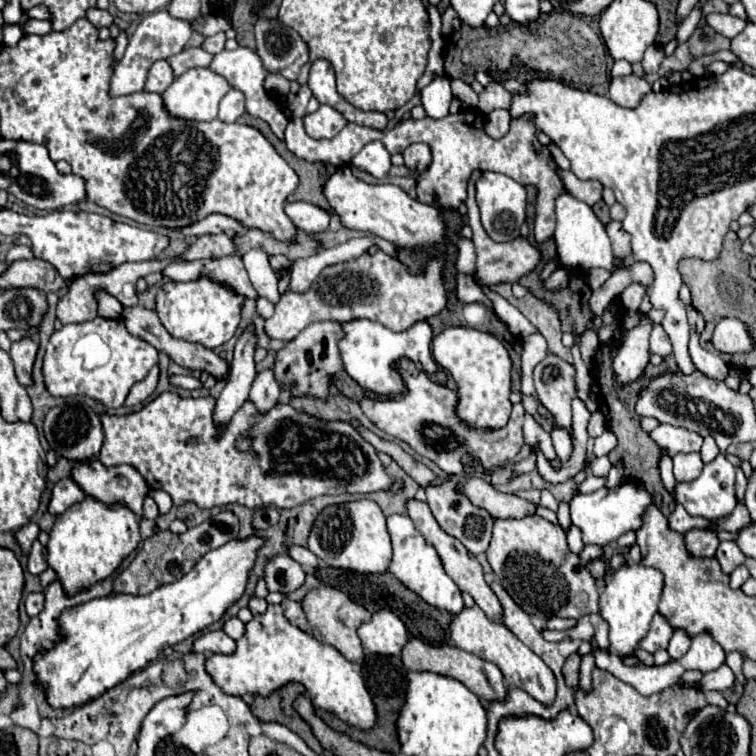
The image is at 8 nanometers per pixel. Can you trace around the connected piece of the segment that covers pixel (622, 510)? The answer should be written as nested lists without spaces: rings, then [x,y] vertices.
[[[624,480],[616,488],[604,486],[594,494],[576,492],[570,502],[570,516],[572,516],[572,524],[580,526],[584,544],[606,546],[606,544],[614,544],[622,534],[630,530],[636,532],[642,526],[642,514],[650,504],[654,504],[654,498],[648,494],[646,488],[642,488],[642,484],[634,480]]]

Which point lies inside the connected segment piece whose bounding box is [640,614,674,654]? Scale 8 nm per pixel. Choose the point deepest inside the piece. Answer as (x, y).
(660, 633)

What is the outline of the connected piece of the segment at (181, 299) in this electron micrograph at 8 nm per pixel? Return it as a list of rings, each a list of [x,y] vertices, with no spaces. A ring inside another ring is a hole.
[[[200,278],[196,282],[168,282],[156,296],[156,312],[164,328],[180,340],[198,342],[206,348],[216,348],[228,342],[240,322],[240,308],[244,298],[222,284]]]

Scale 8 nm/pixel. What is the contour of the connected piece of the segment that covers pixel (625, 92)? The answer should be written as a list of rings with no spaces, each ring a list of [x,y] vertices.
[[[630,74],[630,76],[622,76],[622,78],[612,78],[608,98],[612,102],[616,102],[618,106],[636,108],[640,104],[640,100],[644,98],[644,94],[648,94],[650,90],[652,90],[652,86],[644,78]]]

